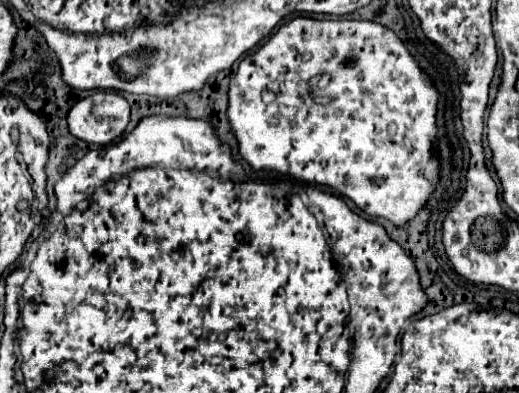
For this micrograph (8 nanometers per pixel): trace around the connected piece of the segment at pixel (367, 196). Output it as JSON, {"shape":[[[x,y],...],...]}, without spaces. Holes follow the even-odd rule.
{"shape":[[[293,18],[291,22],[283,24],[259,50],[255,50],[253,54],[247,54],[241,64],[239,70],[235,74],[235,80],[231,80],[231,90],[229,90],[229,110],[227,116],[231,120],[233,126],[233,134],[239,142],[239,154],[245,162],[251,164],[253,170],[275,170],[281,174],[291,174],[299,180],[305,182],[315,182],[321,186],[329,186],[333,190],[337,190],[343,196],[349,196],[363,212],[371,214],[371,216],[381,216],[391,220],[395,226],[403,226],[407,220],[411,220],[421,208],[423,204],[429,200],[429,196],[435,190],[437,184],[437,174],[439,174],[439,162],[435,160],[429,144],[435,142],[435,112],[437,112],[437,98],[439,92],[435,90],[431,78],[421,72],[421,68],[417,66],[417,62],[411,58],[411,54],[407,52],[405,44],[385,26],[375,24],[375,22],[367,22],[367,20],[313,20],[313,18]],[[317,74],[329,74],[331,82],[321,88],[315,90],[313,94],[307,94],[307,84],[313,76]],[[281,108],[295,111],[293,118],[287,118],[281,114]]]}

